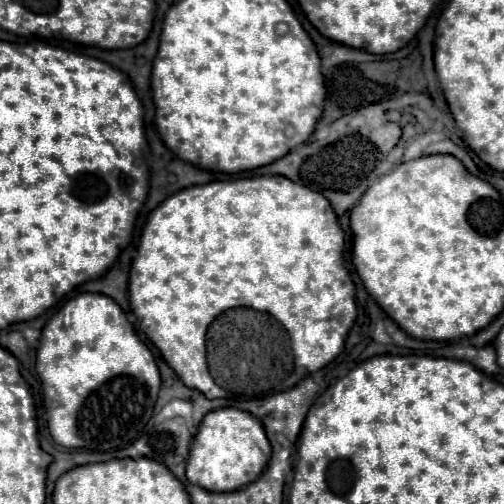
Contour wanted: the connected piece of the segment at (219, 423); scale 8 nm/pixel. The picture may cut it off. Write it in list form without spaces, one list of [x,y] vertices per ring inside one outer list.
[[[223,407],[209,411],[195,435],[187,461],[187,479],[207,491],[235,491],[253,483],[265,469],[272,453],[262,423],[247,411]]]

